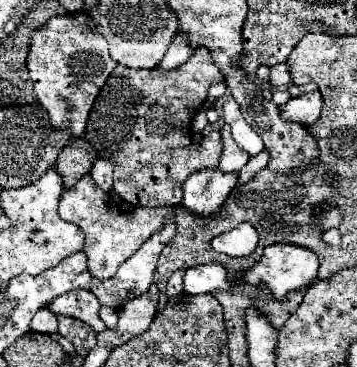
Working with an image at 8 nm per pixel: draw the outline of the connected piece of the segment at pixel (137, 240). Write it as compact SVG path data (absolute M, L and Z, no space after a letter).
M83 176L73 188L63 190L59 200L59 216L65 222L77 224L85 232L85 248L87 254L87 266L89 272L97 280L109 280L115 276L117 268L139 250L139 246L151 236L151 232L157 232L165 226L167 220L175 218L173 206L161 206L161 208L135 208L133 212L123 212L121 206L113 200L111 194L97 188L97 184L87 176Z

